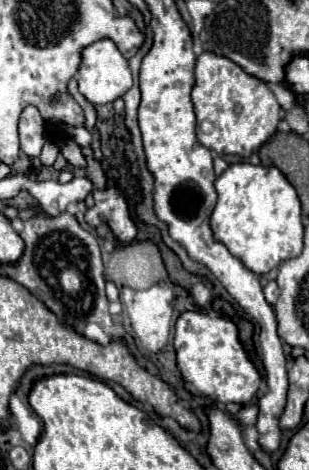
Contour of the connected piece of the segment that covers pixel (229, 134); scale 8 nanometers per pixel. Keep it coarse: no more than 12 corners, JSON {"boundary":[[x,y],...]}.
{"boundary":[[215,53],[197,57],[196,135],[249,159],[281,105],[263,81]]}

